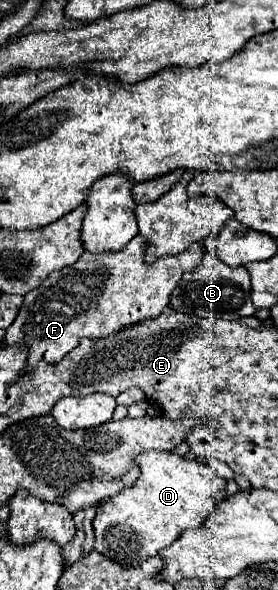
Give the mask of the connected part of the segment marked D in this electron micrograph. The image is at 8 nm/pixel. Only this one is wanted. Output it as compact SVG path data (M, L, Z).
M143 451L135 457L141 469L133 487L119 491L97 509L93 519L95 551L121 565L137 565L169 547L185 529L197 529L225 495L227 481L201 461L187 461L173 451Z

